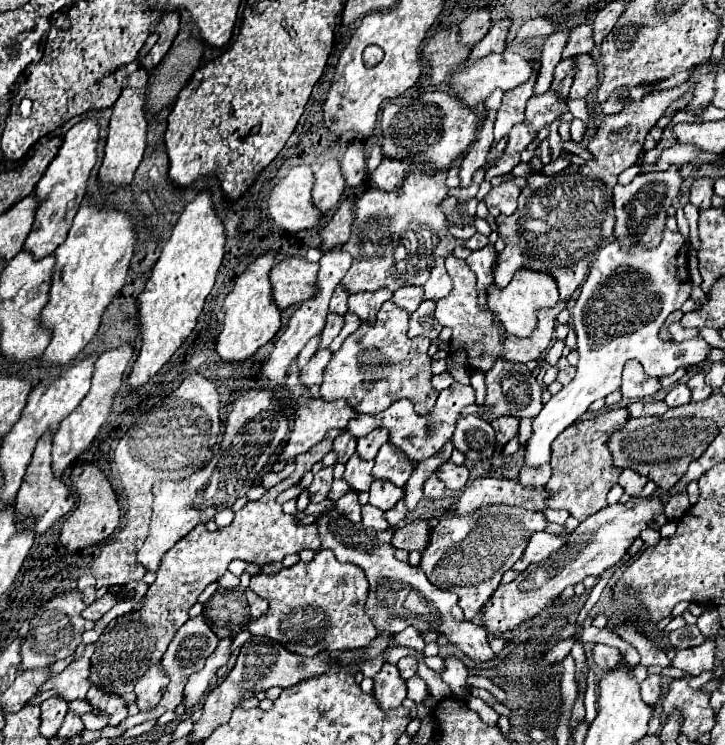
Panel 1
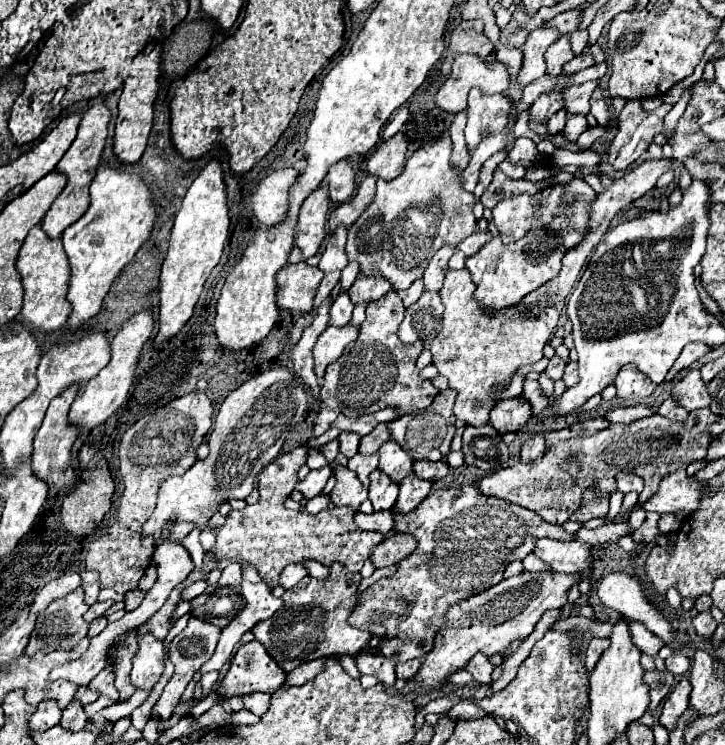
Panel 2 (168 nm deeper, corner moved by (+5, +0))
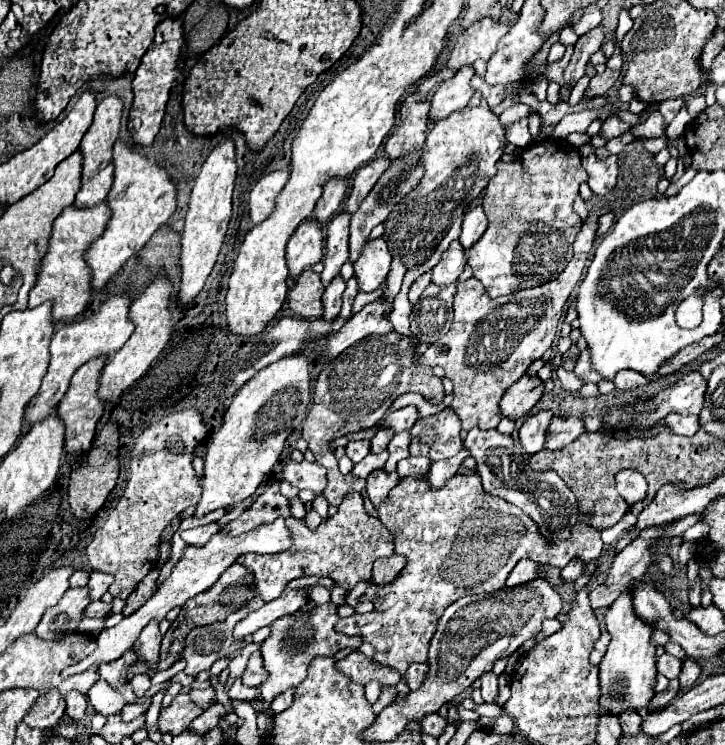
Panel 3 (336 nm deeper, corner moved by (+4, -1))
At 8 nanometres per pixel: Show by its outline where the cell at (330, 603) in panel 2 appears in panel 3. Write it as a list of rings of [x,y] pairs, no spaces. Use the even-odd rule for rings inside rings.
[[[332,602],[322,604],[314,608],[308,614],[290,614],[284,618],[278,618],[272,624],[272,636],[264,640],[262,644],[262,658],[264,658],[264,668],[268,672],[268,678],[258,686],[258,694],[262,702],[252,700],[252,708],[260,714],[270,708],[272,700],[286,692],[288,688],[294,688],[302,682],[306,676],[308,664],[318,658],[318,656],[334,656],[342,648],[352,648],[356,650],[362,642],[358,638],[344,638],[344,634],[334,632],[334,624],[338,622],[336,606]]]

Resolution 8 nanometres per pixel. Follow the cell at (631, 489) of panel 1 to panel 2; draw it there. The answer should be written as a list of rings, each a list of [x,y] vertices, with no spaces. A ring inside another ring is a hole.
[[[619,473],[617,479],[617,489],[621,493],[629,493],[629,491],[637,491],[641,493],[643,491],[643,479],[639,475],[627,475],[627,473]]]

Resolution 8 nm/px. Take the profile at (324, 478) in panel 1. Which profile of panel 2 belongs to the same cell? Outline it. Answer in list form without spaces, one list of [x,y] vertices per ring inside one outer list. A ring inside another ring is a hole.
[[[325,465],[317,471],[311,471],[303,481],[297,483],[297,489],[303,493],[305,499],[313,499],[315,495],[319,495],[327,483],[327,479],[331,477],[331,467]]]

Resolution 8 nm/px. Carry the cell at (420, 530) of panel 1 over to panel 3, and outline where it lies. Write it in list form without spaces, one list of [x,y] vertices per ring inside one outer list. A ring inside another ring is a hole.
[[[394,554],[392,558],[378,558],[374,572],[372,572],[372,582],[378,586],[390,584],[394,582],[394,578],[400,574],[402,568],[404,568],[404,556]]]

